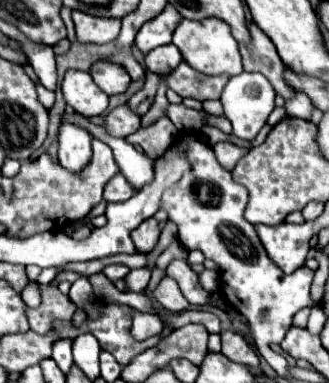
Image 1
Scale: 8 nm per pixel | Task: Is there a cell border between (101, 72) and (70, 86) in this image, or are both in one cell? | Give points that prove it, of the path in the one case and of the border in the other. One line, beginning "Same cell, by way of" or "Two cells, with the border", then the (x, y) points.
Two cells, with the border (89, 71), (96, 85), (109, 96)

